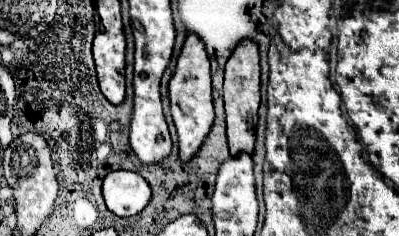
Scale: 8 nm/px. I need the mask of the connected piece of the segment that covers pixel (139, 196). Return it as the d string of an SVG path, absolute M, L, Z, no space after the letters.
M128 170L110 172L104 178L102 190L108 210L120 218L140 214L152 198L148 182L140 174Z

